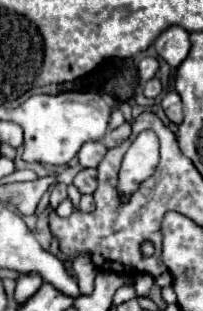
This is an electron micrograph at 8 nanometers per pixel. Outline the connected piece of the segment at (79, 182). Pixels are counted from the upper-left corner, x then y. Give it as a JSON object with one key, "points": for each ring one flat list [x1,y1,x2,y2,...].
{"points":[[83,168,73,178,73,184,79,188,81,194,93,194,97,190,97,170,95,168]]}

